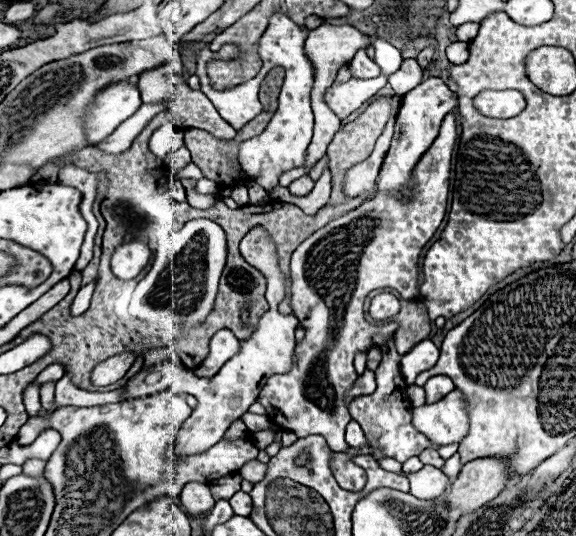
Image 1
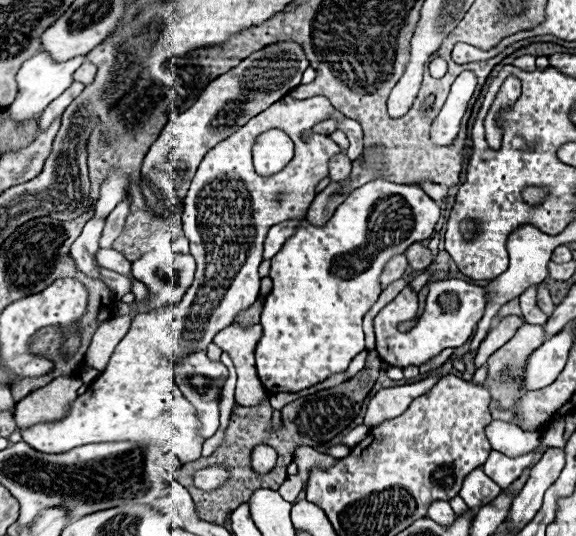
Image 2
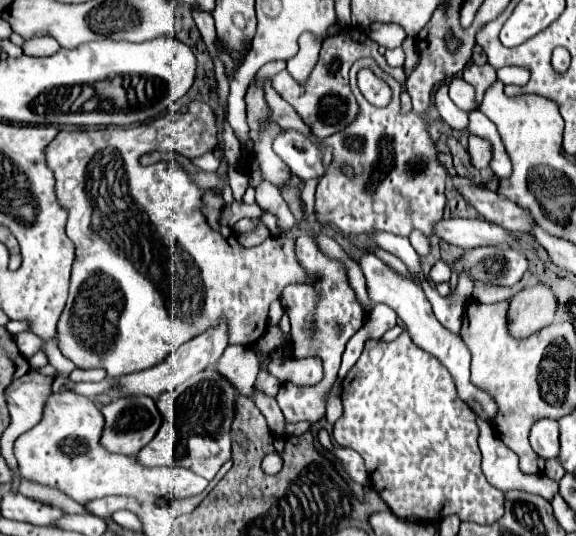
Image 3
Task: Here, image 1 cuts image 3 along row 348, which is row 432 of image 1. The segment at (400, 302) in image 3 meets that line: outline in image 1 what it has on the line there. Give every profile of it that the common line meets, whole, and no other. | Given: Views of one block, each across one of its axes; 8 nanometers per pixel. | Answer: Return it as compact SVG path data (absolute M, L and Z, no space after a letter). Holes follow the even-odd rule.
M452 390L434 404L424 404L412 412L414 426L434 444L454 444L468 434L468 402L460 390Z

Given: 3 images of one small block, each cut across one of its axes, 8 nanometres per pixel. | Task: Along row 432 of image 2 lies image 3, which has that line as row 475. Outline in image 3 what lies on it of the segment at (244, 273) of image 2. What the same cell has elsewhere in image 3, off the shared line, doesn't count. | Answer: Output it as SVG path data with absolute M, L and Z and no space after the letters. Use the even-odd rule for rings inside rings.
M76 392L50 394L42 420L22 434L14 448L22 478L56 488L78 504L104 496L132 496L144 504L152 504L158 498L188 498L208 486L206 478L180 466L144 468L132 456L116 456L104 450L98 442L98 408L90 398Z

